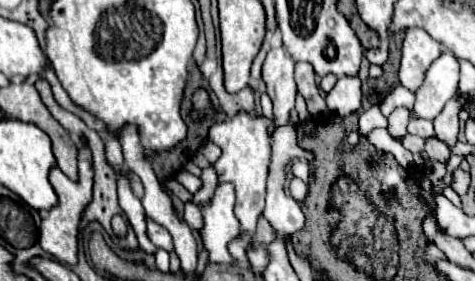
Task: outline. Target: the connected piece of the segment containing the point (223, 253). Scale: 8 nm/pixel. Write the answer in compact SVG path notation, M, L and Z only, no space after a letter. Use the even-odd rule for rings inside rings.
M230 183L218 185L210 205L202 207L202 215L204 215L202 241L210 253L210 261L232 265L234 259L228 253L226 245L228 241L240 235L238 219L234 215L234 187Z

